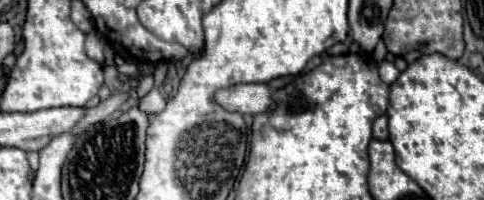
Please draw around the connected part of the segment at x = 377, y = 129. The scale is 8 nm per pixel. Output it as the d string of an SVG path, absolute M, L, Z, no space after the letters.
M381 115L373 123L373 137L375 139L389 139L389 129L387 129L387 115Z

